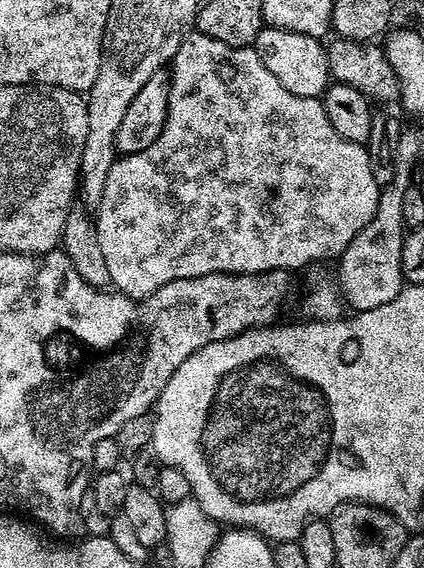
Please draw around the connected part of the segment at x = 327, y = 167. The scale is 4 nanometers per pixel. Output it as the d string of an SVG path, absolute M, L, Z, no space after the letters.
M193 30L185 37L171 61L169 109L163 134L159 134L159 138L155 138L147 150L139 150L139 154L119 158L113 163L107 173L107 186L103 186L103 198L95 205L95 223L99 246L103 246L103 259L107 261L107 270L111 274L110 285L132 300L146 300L159 286L183 278L195 278L212 272L255 274L280 268L294 270L305 268L316 260L340 257L347 250L351 238L355 238L355 234L359 234L359 230L371 222L379 206L381 190L382 185L377 183L368 151L360 144L347 142L343 134L335 134L335 126L331 126L325 105L318 97L303 98L286 90L279 83L279 78L275 78L275 74L263 66L256 47L232 48L227 46L227 42L219 42Z

